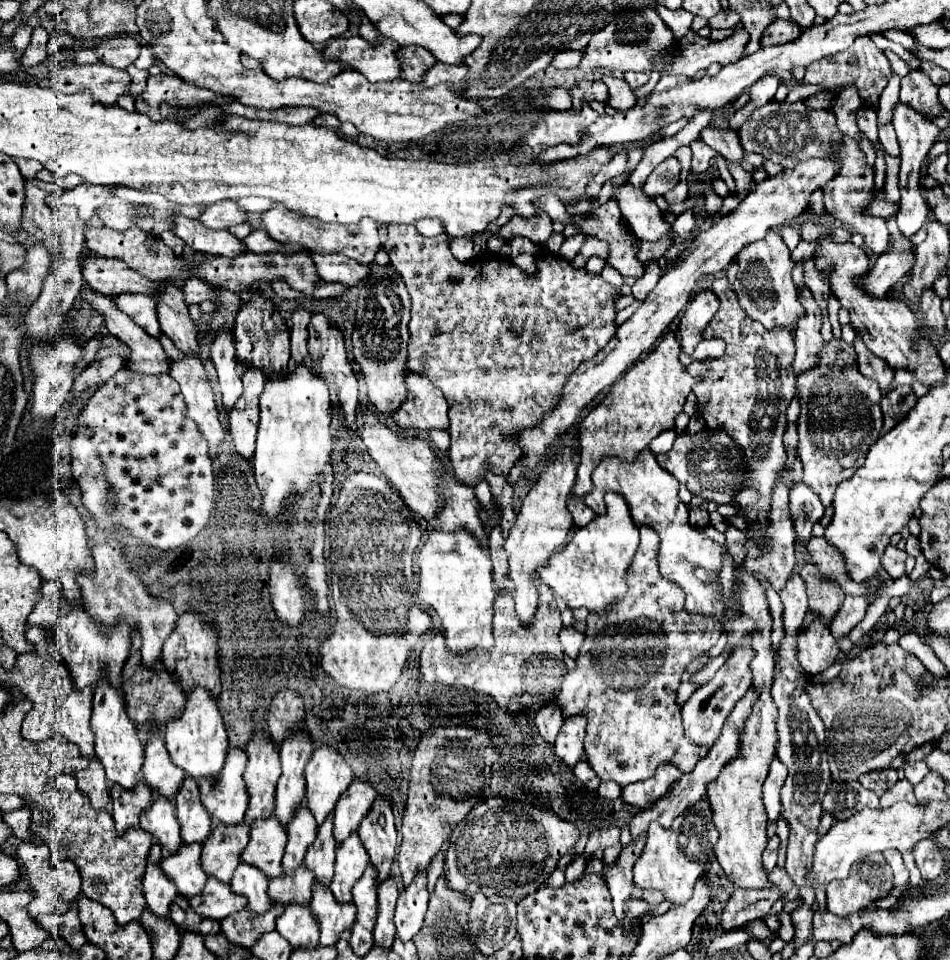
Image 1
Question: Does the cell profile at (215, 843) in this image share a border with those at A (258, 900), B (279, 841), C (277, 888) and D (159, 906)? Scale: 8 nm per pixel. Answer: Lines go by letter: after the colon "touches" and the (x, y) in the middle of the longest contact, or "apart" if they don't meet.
A: touches (233, 872)
B: touches (247, 843)
C: apart
D: apart

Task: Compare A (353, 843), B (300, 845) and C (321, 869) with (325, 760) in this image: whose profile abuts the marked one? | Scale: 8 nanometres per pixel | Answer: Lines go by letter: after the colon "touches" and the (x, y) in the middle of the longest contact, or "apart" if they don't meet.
A: apart
B: touches (310, 812)
C: touches (325, 818)

